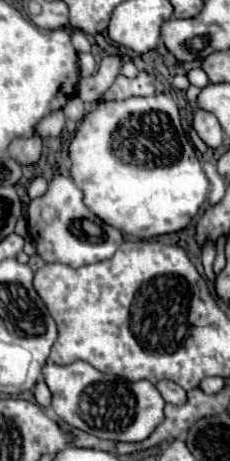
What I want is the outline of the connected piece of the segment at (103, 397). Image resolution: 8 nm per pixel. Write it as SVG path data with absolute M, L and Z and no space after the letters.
M76 361L72 365L54 365L48 363L44 367L44 379L52 391L52 407L56 411L56 415L66 421L70 427L82 429L90 435L96 435L100 439L112 439L112 441L128 441L128 443L136 443L136 441L144 441L150 437L150 433L156 429L156 425L160 425L164 421L164 399L158 393L156 385L150 381L128 381L122 377L110 379L106 377L102 371L94 369L90 363L86 361Z

